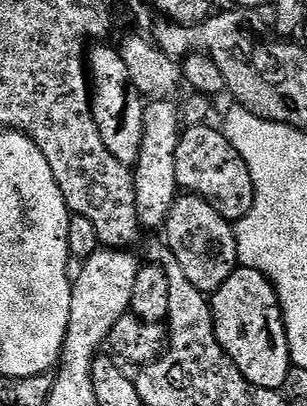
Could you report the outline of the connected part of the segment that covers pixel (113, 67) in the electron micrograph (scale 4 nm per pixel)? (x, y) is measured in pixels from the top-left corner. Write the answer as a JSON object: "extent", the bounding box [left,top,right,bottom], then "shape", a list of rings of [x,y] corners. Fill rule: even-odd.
{"extent":[87,44,143,167],"shape":[[[97,44],[93,51],[88,51],[87,74],[91,79],[91,105],[93,108],[93,120],[97,125],[97,134],[105,151],[113,157],[113,161],[128,166],[136,167],[139,160],[139,152],[143,144],[143,136],[140,132],[133,134],[121,134],[125,130],[125,113],[129,110],[129,94],[131,95],[131,83],[127,64],[123,64],[123,56],[120,49],[113,50],[109,44]]]}

